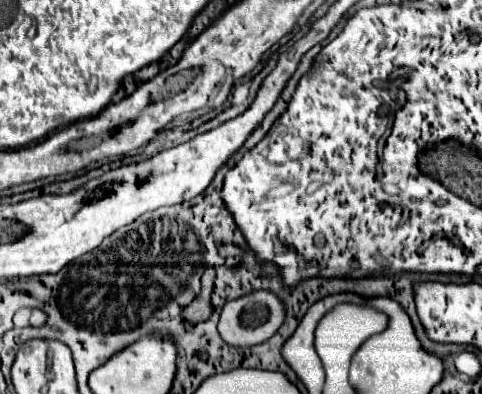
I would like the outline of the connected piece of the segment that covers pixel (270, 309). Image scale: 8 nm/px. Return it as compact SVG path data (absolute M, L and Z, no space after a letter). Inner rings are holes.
M255 291L255 293L249 293L245 297L225 303L217 329L225 343L233 347L251 347L269 339L281 327L283 319L285 319L285 309L279 297L273 295L271 291Z

